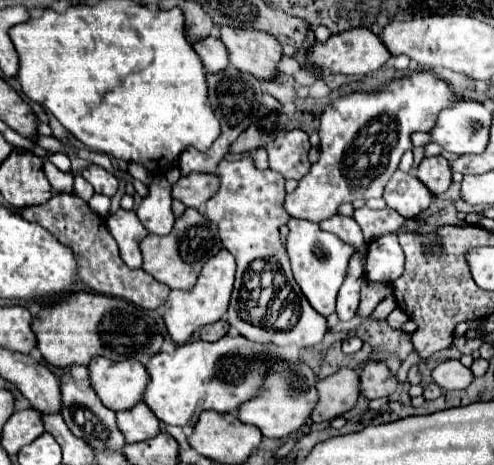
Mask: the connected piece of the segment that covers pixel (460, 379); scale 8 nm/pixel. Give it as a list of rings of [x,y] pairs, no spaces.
[[[460,360],[440,362],[432,370],[432,380],[434,380],[434,384],[438,384],[442,388],[442,392],[448,392],[448,390],[464,390],[472,382],[472,378],[474,376],[472,376],[470,368],[462,366]]]

